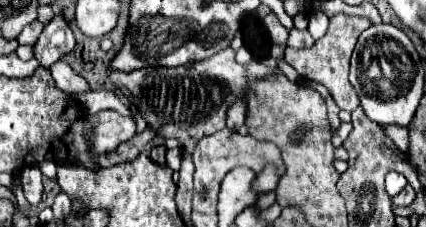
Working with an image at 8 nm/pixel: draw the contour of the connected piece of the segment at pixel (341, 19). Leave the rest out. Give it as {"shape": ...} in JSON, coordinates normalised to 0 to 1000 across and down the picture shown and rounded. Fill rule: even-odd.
{"shape":[[[782,70],[777,79],[777,106],[772,106],[772,132],[758,167],[749,167],[739,185],[735,211],[725,220],[688,220],[688,211],[669,211],[669,264],[716,344],[716,352],[735,352],[735,361],[749,361],[758,370],[782,441],[791,449],[796,476],[819,476],[819,485],[833,485],[843,467],[843,432],[815,344],[819,326],[819,256],[824,256],[824,229],[838,194],[838,167],[843,150],[866,115],[866,97],[857,97],[857,79],[838,79],[838,70]]]}

